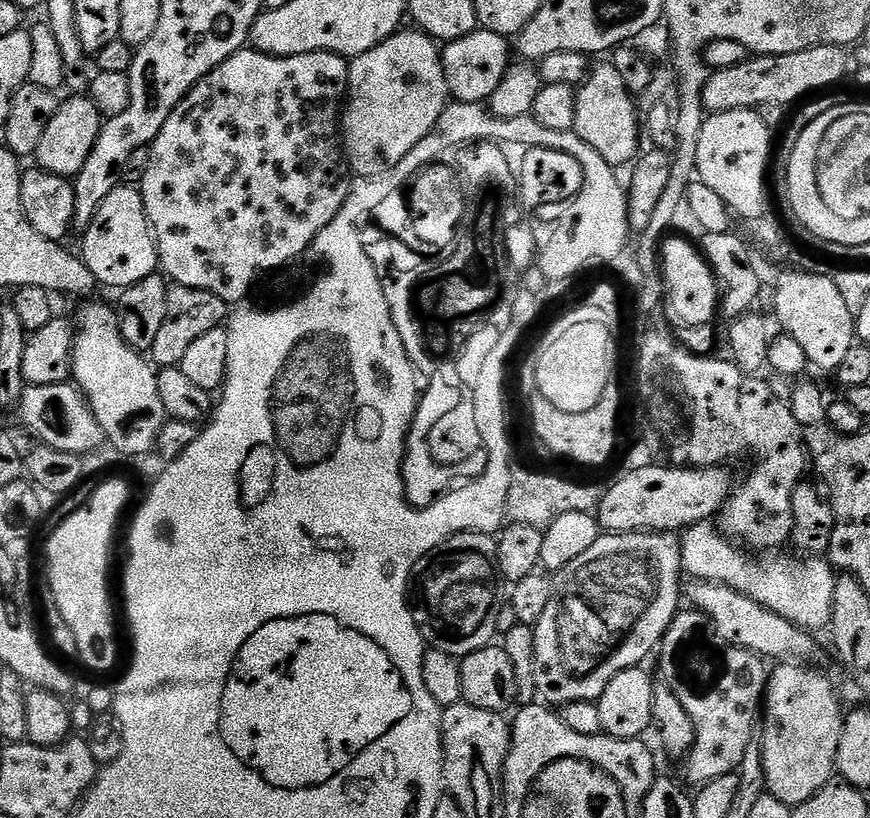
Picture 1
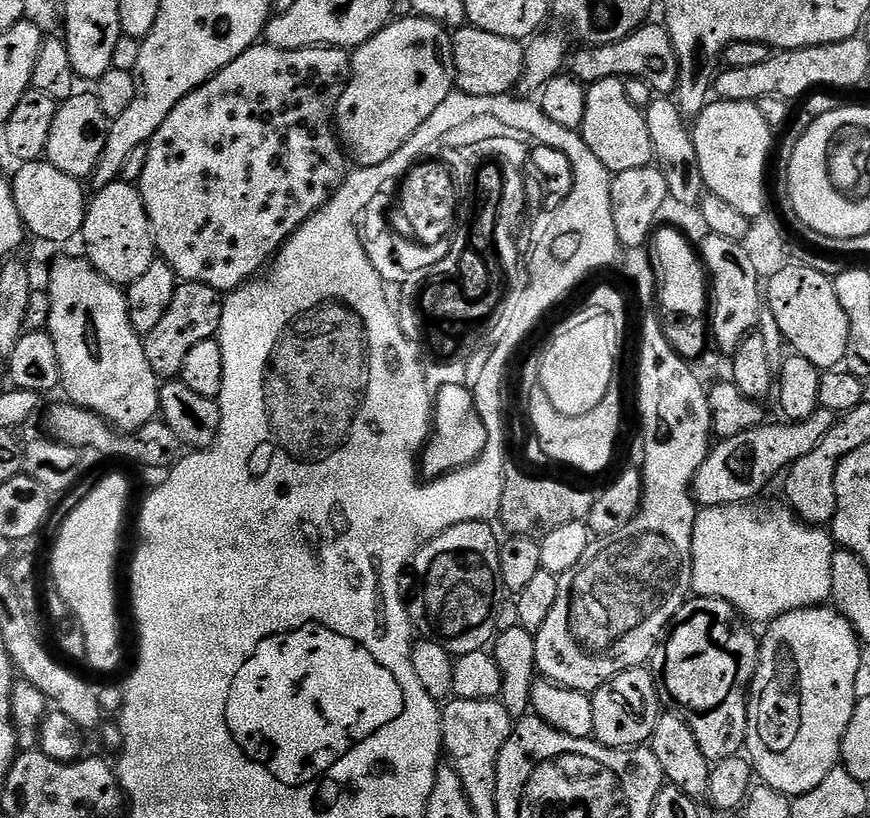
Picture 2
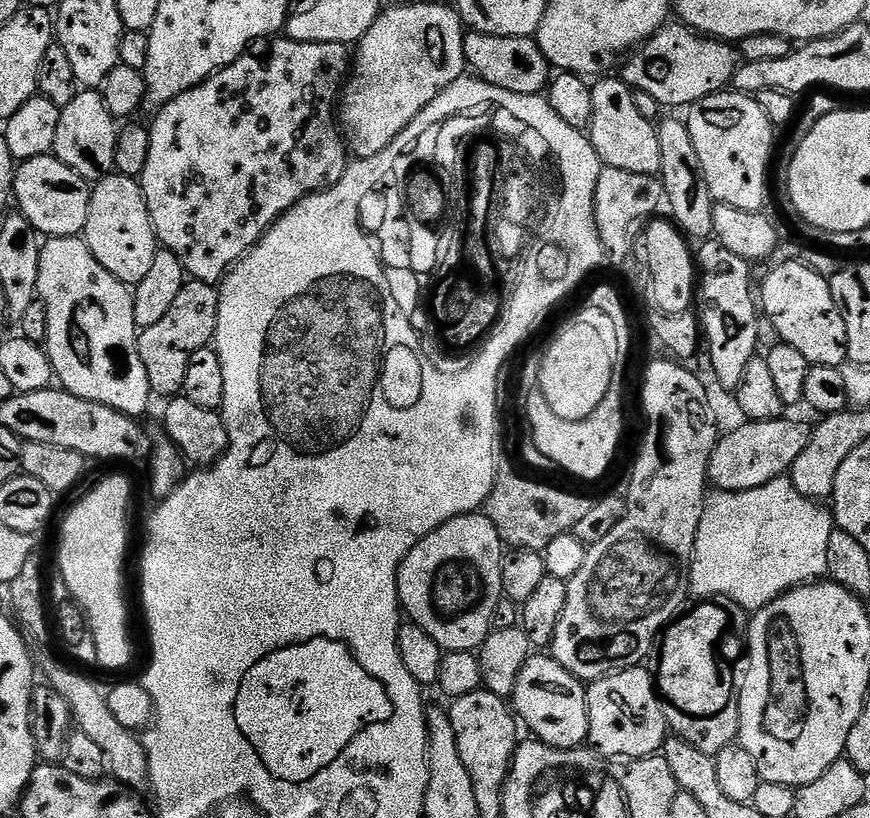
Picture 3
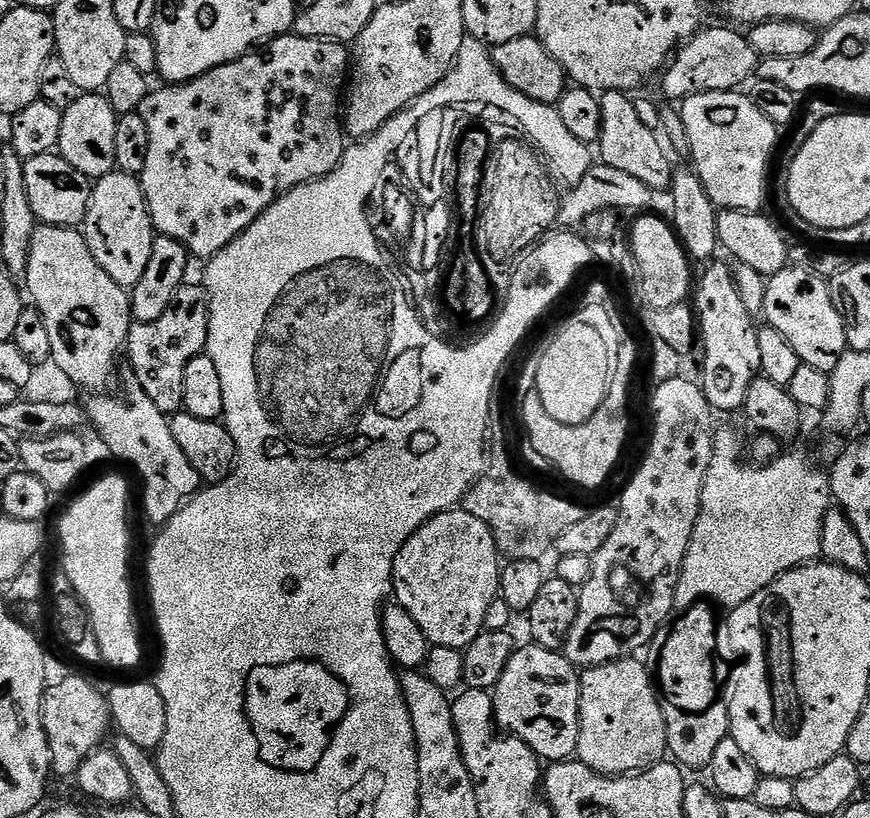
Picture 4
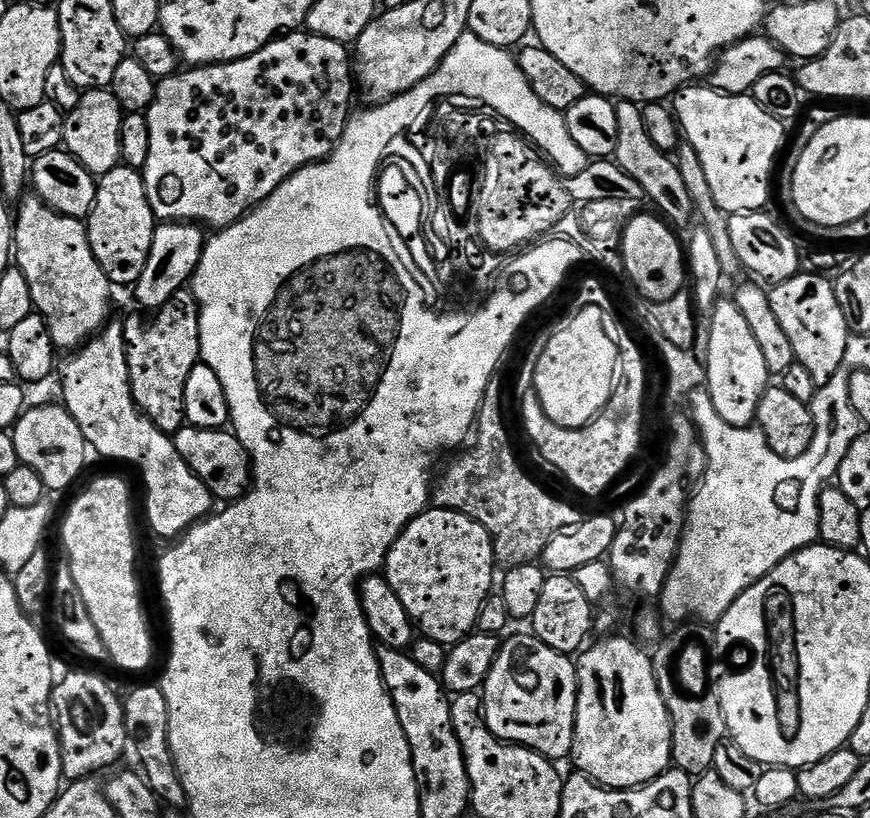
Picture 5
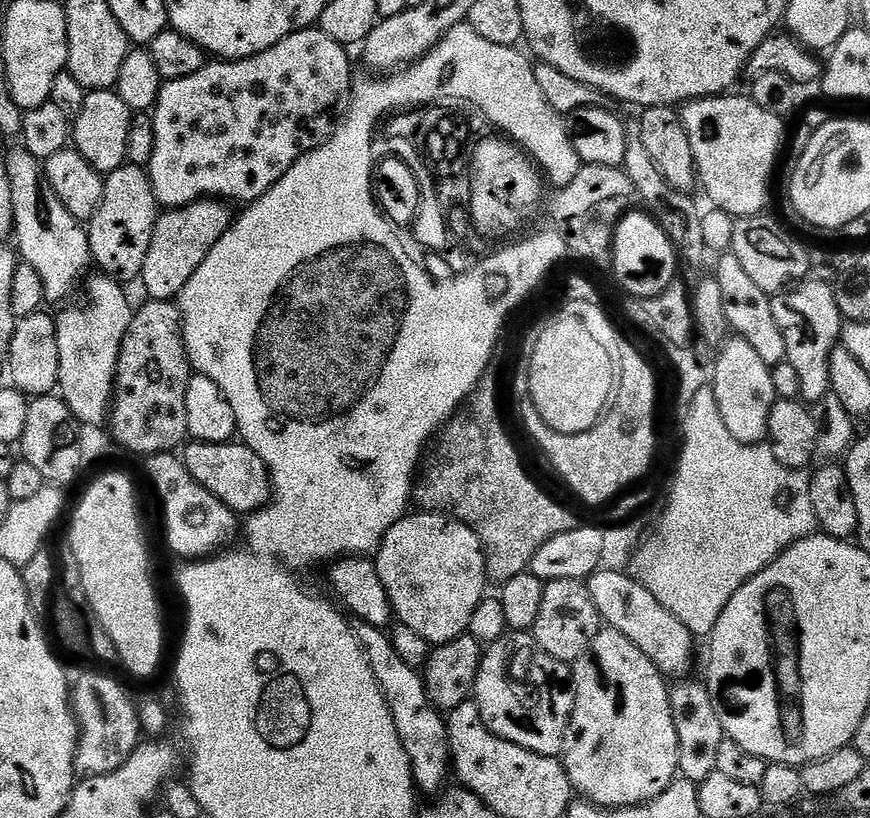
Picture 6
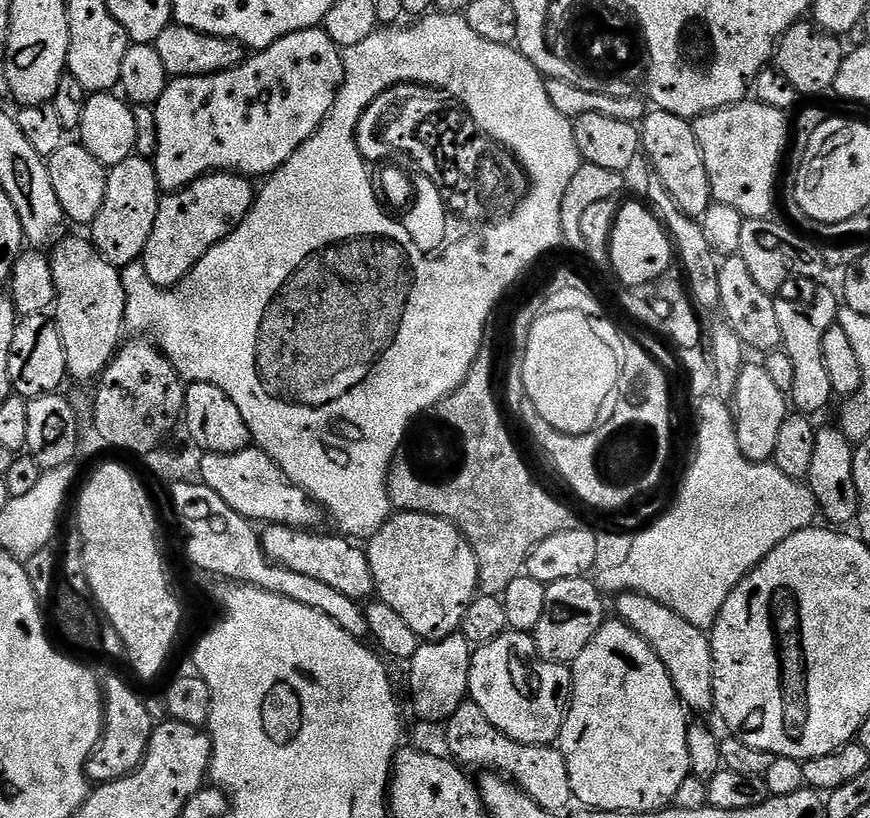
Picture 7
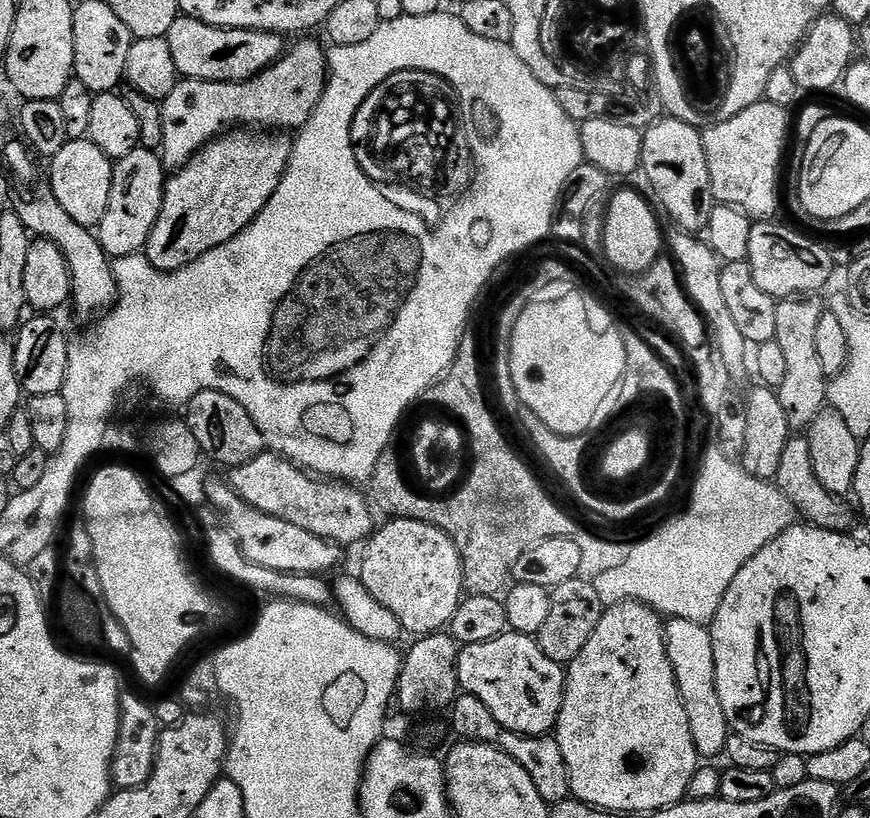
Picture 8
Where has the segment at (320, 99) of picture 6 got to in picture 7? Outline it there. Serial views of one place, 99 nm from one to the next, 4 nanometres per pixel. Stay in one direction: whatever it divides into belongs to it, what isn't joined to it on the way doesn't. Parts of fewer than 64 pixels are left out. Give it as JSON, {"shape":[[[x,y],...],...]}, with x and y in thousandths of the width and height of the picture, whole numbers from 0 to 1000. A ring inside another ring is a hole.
{"shape":[[[371,33],[343,37],[338,42],[329,42],[320,46],[309,59],[298,60],[293,66],[286,67],[277,78],[270,78],[259,88],[247,88],[240,93],[205,93],[194,97],[186,120],[177,128],[179,153],[182,154],[182,178],[177,199],[179,216],[185,231],[190,236],[206,235],[207,231],[221,225],[228,218],[238,215],[241,210],[270,210],[274,215],[286,218],[307,218],[323,205],[347,177],[354,172],[370,154],[372,145],[380,139],[384,125],[391,114],[395,99],[395,71],[393,60],[372,39]]]}

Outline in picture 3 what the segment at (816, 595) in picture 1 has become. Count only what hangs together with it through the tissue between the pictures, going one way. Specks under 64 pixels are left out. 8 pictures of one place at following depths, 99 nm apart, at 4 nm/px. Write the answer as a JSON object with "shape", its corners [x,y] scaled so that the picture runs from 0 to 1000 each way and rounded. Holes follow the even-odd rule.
{"shape":[[[906,584],[886,587],[880,594],[856,601],[820,600],[809,612],[807,638],[798,663],[794,727],[800,731],[831,731],[856,743],[860,751],[879,743],[909,719],[920,719],[952,704],[949,671],[954,667],[957,648],[955,625],[946,615],[917,604]]]}

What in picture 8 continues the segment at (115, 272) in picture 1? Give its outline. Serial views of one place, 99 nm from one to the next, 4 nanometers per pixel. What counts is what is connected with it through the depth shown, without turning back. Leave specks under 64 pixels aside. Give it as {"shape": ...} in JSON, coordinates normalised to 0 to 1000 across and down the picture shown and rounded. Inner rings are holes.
{"shape":[[[155,181],[145,193],[132,197],[126,227],[126,247],[113,280],[117,306],[126,315],[164,309],[189,251],[189,197],[176,182]]]}

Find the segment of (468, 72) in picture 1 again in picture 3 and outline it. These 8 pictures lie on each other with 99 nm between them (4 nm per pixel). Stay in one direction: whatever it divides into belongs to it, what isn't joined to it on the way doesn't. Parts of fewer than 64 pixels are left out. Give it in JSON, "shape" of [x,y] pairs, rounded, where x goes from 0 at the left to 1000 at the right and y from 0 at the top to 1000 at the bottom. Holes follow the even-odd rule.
{"shape":[[[539,38],[533,45],[533,76],[540,84],[541,92],[548,93],[554,100],[561,100],[563,105],[572,105],[572,110],[586,110],[586,115],[622,116],[637,92],[630,72],[610,44],[586,46],[585,44],[560,44],[553,39]]]}

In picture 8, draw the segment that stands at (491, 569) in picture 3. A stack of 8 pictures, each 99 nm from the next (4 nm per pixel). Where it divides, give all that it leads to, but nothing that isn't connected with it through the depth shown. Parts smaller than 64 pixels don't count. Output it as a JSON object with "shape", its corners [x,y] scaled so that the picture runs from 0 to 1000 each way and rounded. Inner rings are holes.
{"shape":[[[447,634],[431,647],[417,666],[414,710],[449,746],[466,774],[482,780],[514,769],[536,727],[531,682],[522,663],[508,648],[479,636]]]}

